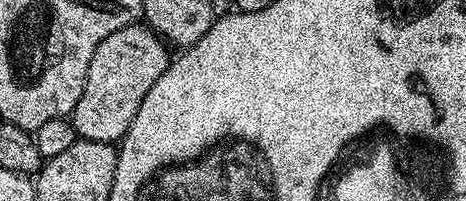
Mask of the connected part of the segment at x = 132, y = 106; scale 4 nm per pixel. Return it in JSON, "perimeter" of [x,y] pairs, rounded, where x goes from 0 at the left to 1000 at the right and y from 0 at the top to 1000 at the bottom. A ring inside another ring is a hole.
{"perimeter":[[[309,114],[275,124],[230,174],[230,194],[204,234],[195,333],[187,333],[182,448],[170,473],[170,512],[161,512],[152,567],[167,687],[176,701],[258,706],[290,572],[298,572],[315,453],[333,433],[333,393],[361,343],[367,299],[361,254],[356,209]]]}

